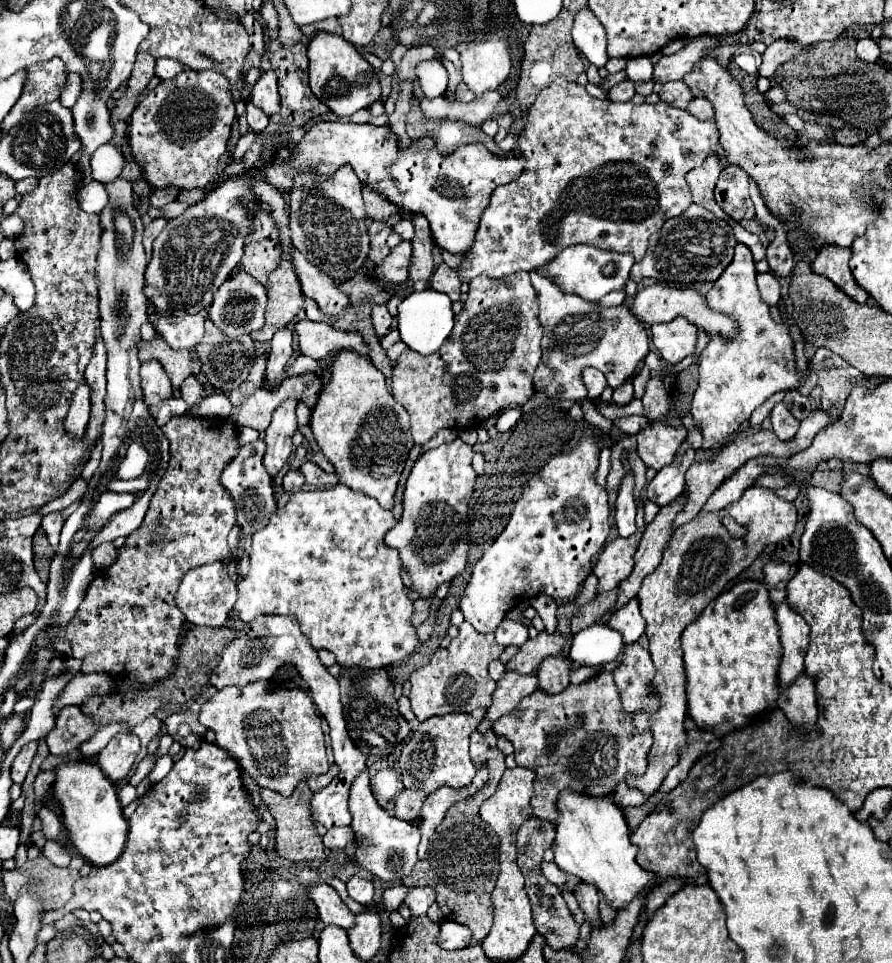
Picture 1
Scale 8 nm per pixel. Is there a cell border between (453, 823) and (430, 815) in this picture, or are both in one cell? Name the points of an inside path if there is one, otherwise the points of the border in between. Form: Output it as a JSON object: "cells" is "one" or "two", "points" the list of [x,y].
{"cells":"two","points":[[431,837],[435,833],[435,829],[445,818],[447,811],[453,805],[471,795],[475,795],[485,784],[485,781],[488,781]]}

